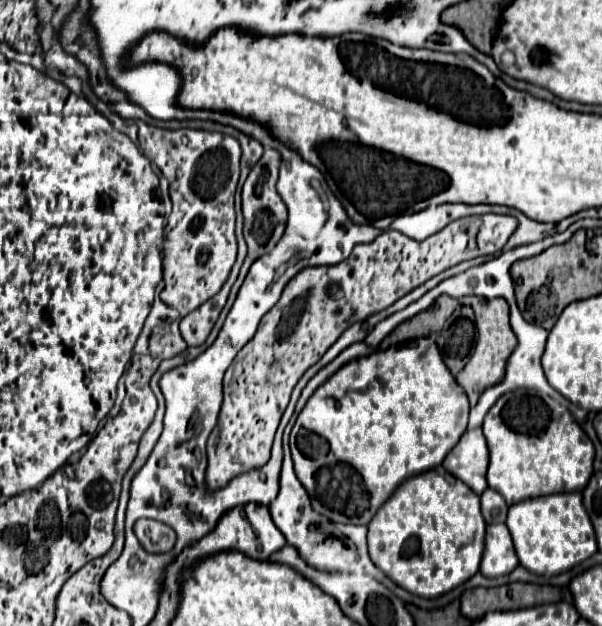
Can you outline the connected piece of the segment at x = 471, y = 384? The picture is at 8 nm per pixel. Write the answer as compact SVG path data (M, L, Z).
M461 297L459 301L463 305L465 305L465 301L471 303L473 309L475 309L475 317L477 317L475 319L475 325L477 325L477 345L475 345L475 351L473 351L469 363L457 375L457 381L465 389L471 407L475 407L479 395L487 387L491 387L491 385L495 385L495 383L499 383L503 379L505 363L507 363L509 355L513 353L513 349L517 345L517 337L515 337L515 333L513 333L513 329L509 325L509 305L507 305L505 299L491 299L491 301L487 301L487 299L479 299L479 297Z

